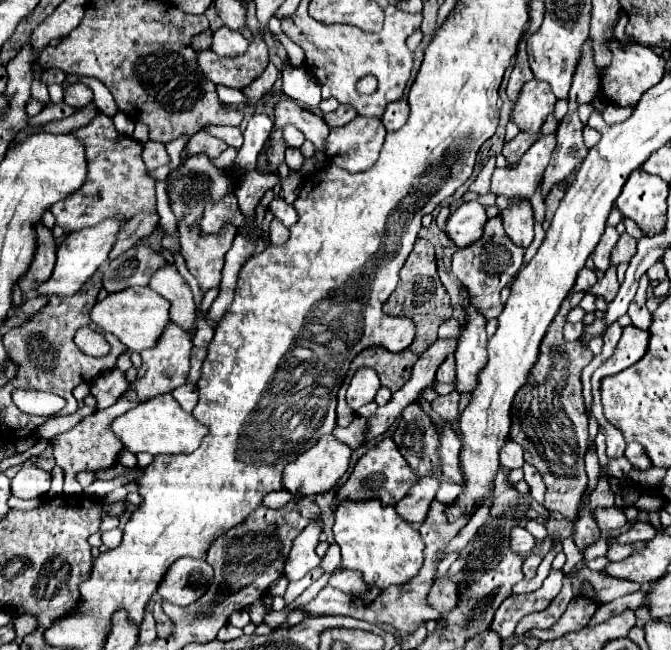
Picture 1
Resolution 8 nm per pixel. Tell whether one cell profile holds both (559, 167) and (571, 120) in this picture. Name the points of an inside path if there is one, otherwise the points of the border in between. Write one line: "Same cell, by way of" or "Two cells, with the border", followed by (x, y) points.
Same cell, by way of (565, 144)

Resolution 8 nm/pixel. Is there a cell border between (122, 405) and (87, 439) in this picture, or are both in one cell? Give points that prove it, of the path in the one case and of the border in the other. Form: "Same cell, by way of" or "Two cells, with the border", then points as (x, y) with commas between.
Same cell, by way of (93, 436)

